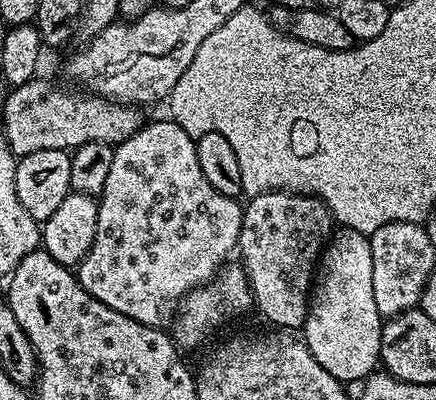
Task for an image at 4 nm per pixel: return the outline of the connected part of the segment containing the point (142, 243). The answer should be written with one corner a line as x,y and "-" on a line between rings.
152,122
141,125
125,142
119,143
114,149
114,160
110,163
110,173
106,176
106,184
98,196
98,232
94,236
94,244
90,244
90,252
80,261
78,277
82,288
94,296
94,300
102,300
106,308
114,308
114,312
122,312
122,316
130,316
130,320
138,320
138,324
159,327
164,313
171,311
183,299
189,290
197,290
216,277
218,271
229,261
228,258
237,249
240,240
240,229
243,228
244,206
230,196
222,196
206,176
202,176
202,164
198,164
196,139
190,137
177,122

